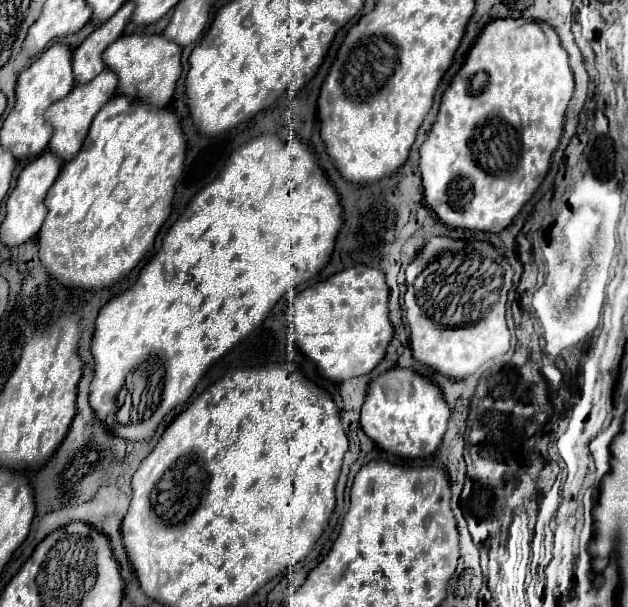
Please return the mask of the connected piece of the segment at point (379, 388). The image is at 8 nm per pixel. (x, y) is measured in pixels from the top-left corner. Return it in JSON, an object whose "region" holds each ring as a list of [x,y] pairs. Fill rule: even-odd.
{"region":[[[393,368],[371,380],[361,408],[361,428],[385,452],[401,458],[425,458],[441,444],[449,414],[449,406],[433,382],[413,370]]]}

